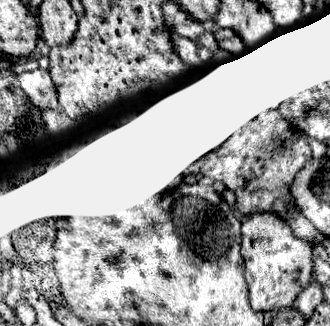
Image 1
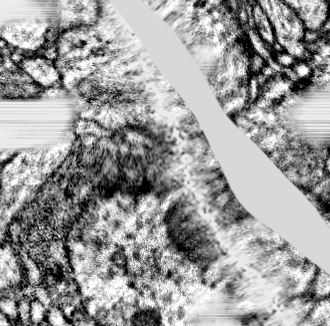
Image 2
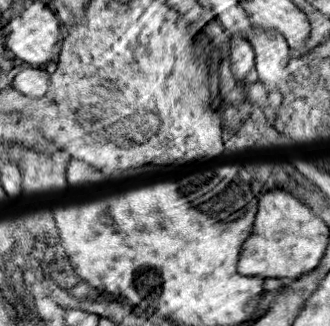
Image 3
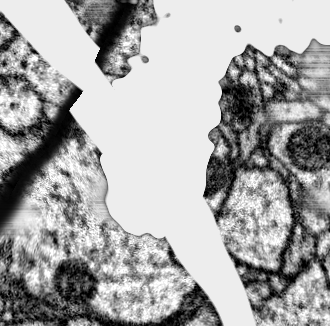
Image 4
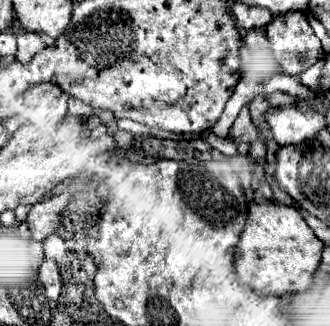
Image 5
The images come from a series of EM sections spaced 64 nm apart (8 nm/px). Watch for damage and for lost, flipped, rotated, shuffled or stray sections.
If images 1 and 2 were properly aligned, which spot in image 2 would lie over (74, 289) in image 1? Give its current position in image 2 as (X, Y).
(89, 291)

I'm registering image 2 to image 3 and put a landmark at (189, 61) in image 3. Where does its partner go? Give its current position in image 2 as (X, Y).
(221, 5)

